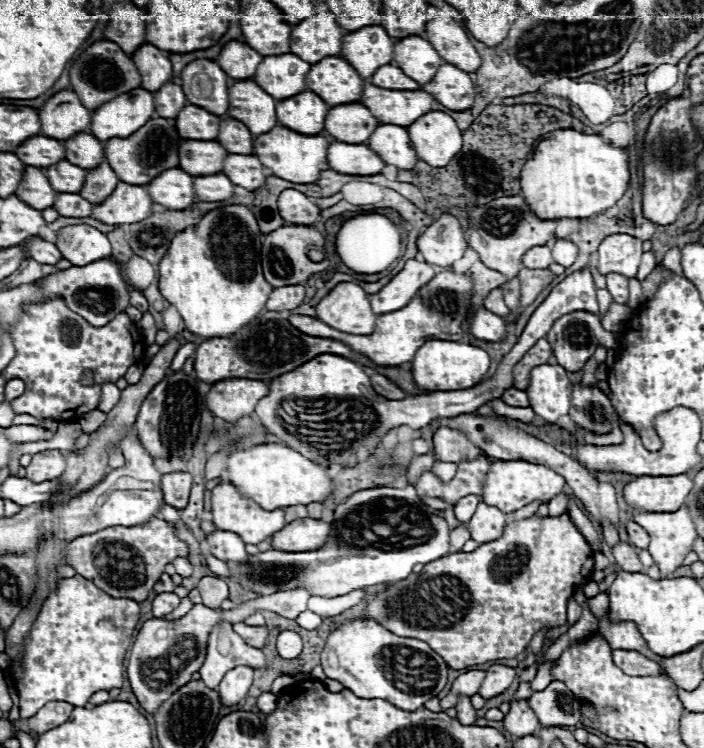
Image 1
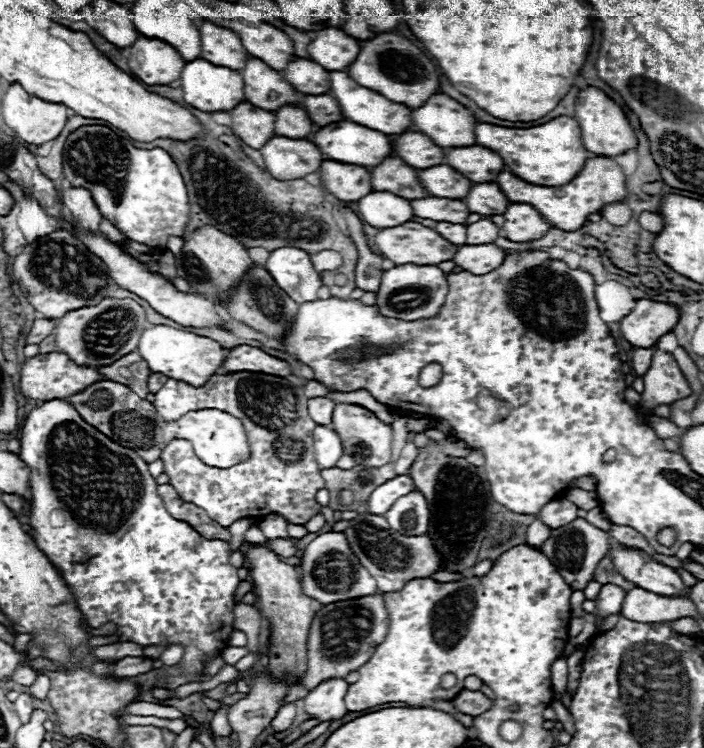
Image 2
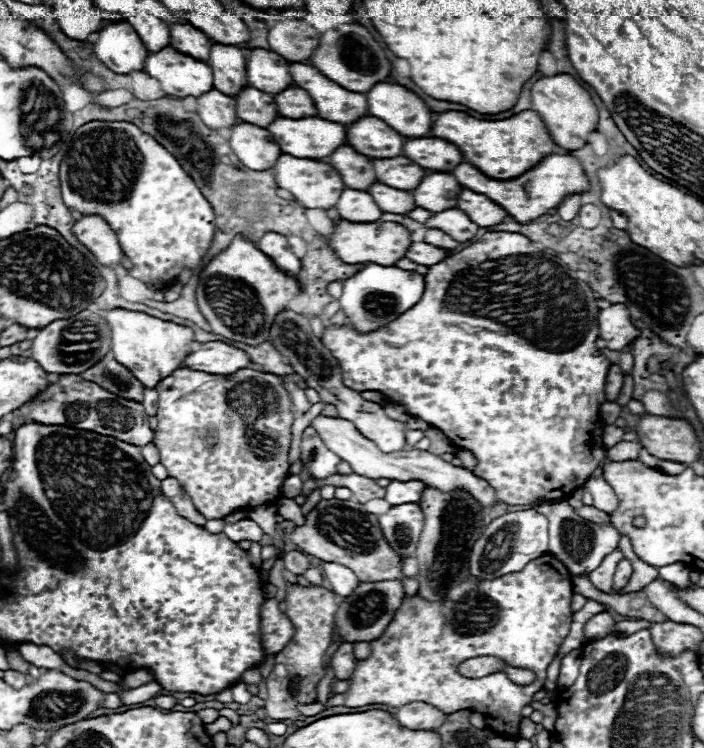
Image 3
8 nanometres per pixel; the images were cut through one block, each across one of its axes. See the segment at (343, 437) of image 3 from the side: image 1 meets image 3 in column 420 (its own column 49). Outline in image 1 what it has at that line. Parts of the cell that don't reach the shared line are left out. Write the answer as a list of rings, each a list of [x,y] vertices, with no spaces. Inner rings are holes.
[[[46,450],[32,456],[32,462],[26,466],[26,478],[32,482],[48,482],[62,476],[66,462],[58,450]]]

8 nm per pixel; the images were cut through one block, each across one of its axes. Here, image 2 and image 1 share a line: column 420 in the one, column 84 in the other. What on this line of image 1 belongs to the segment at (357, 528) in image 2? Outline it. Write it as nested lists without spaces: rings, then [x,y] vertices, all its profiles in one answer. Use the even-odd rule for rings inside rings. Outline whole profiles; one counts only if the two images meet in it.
[[[152,518],[142,526],[110,526],[100,532],[80,536],[66,546],[66,564],[76,568],[80,576],[92,580],[98,588],[114,598],[130,598],[142,602],[148,598],[164,566],[176,556],[188,556],[188,544],[176,536],[172,524]]]

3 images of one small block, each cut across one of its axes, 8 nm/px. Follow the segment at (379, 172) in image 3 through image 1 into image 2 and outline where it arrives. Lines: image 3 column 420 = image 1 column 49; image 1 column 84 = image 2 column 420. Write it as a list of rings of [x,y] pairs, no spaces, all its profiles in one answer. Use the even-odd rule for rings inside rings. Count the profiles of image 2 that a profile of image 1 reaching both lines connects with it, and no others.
[[[434,166],[426,170],[418,170],[418,176],[424,184],[424,188],[438,198],[452,198],[452,200],[464,200],[472,188],[472,180],[468,180],[464,174],[450,166]]]

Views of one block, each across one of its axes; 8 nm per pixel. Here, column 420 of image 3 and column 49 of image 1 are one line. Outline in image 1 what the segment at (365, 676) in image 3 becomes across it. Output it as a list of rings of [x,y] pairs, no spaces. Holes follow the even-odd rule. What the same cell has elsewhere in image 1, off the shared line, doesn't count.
[[[82,576],[64,578],[42,606],[38,638],[30,638],[26,644],[20,716],[30,718],[48,702],[84,706],[94,692],[122,688],[124,656],[138,618],[136,600],[108,596]]]

